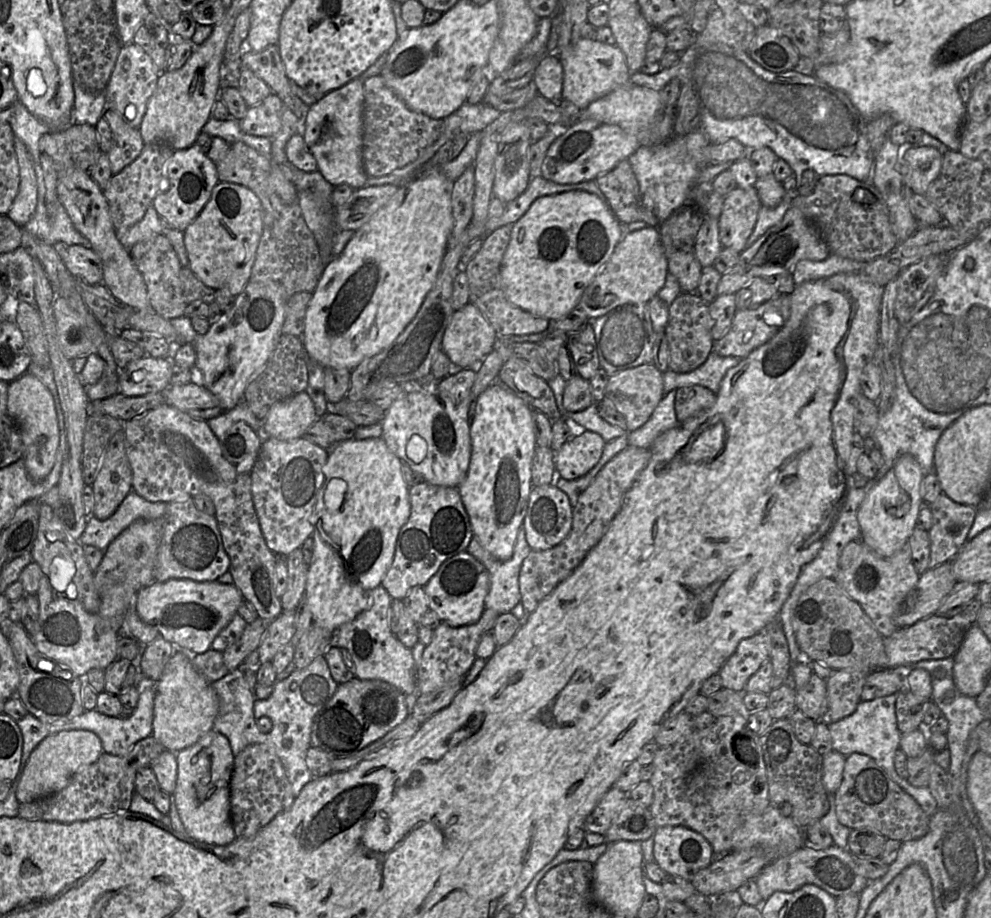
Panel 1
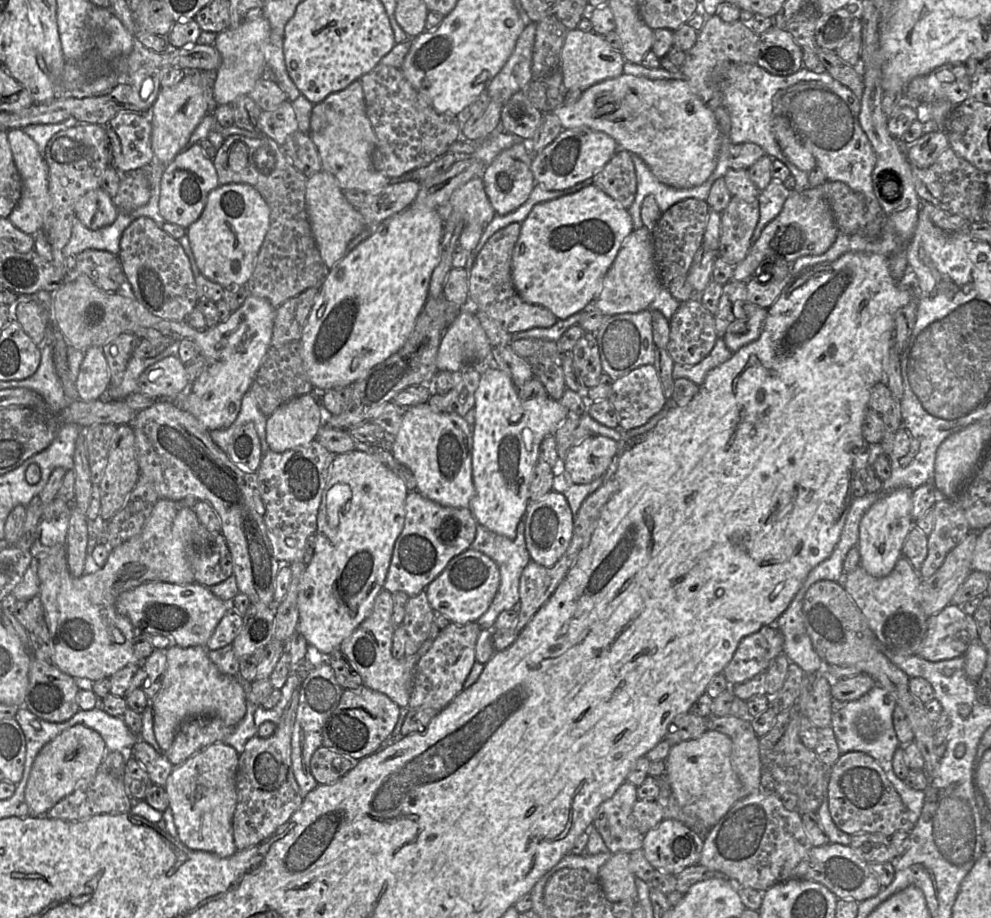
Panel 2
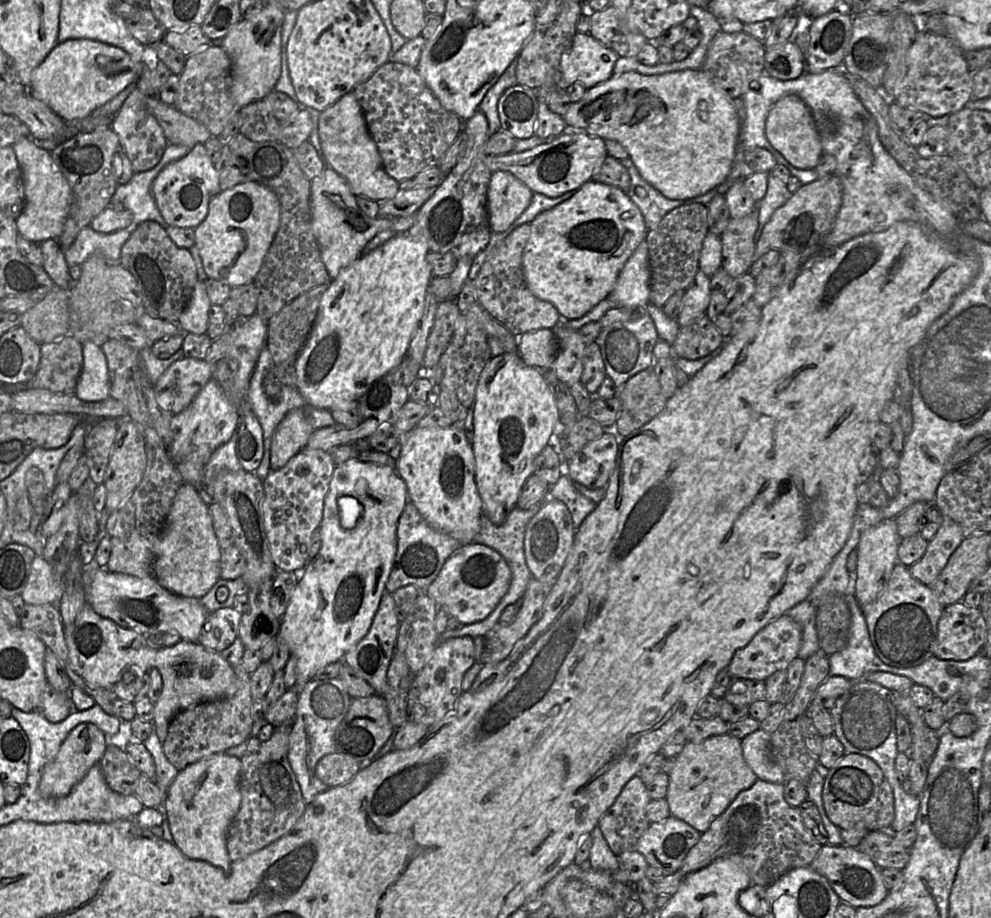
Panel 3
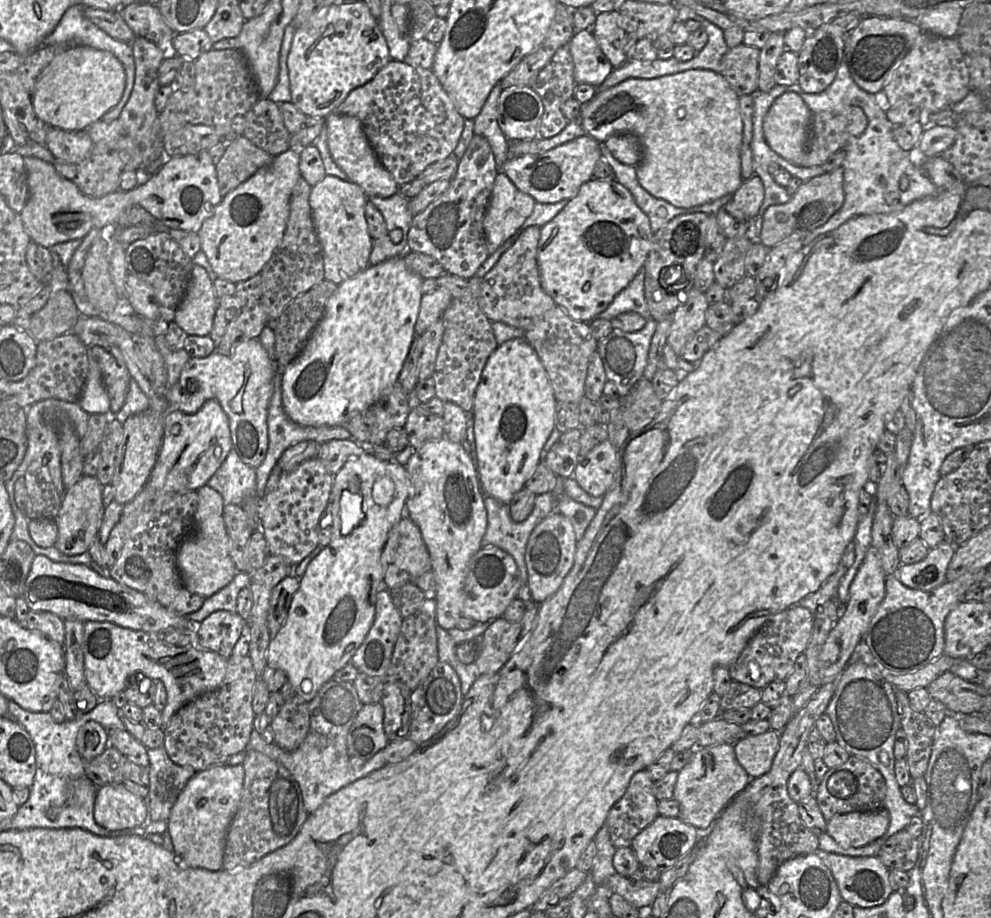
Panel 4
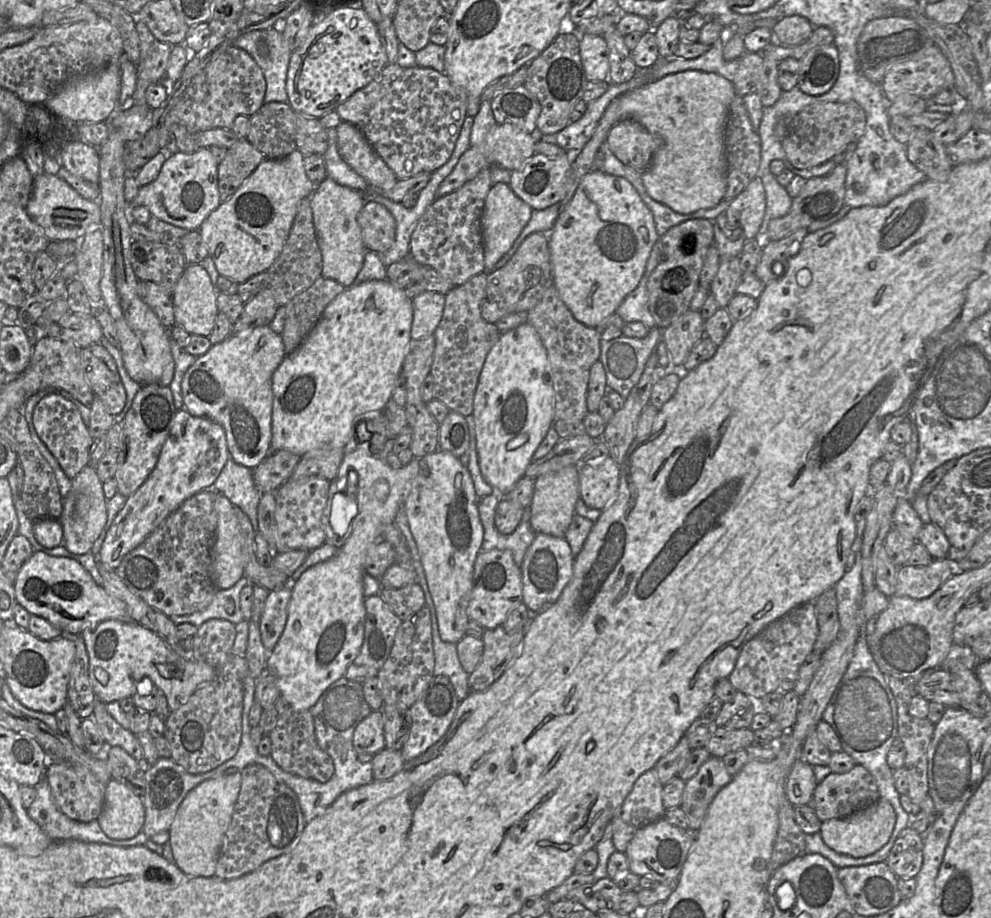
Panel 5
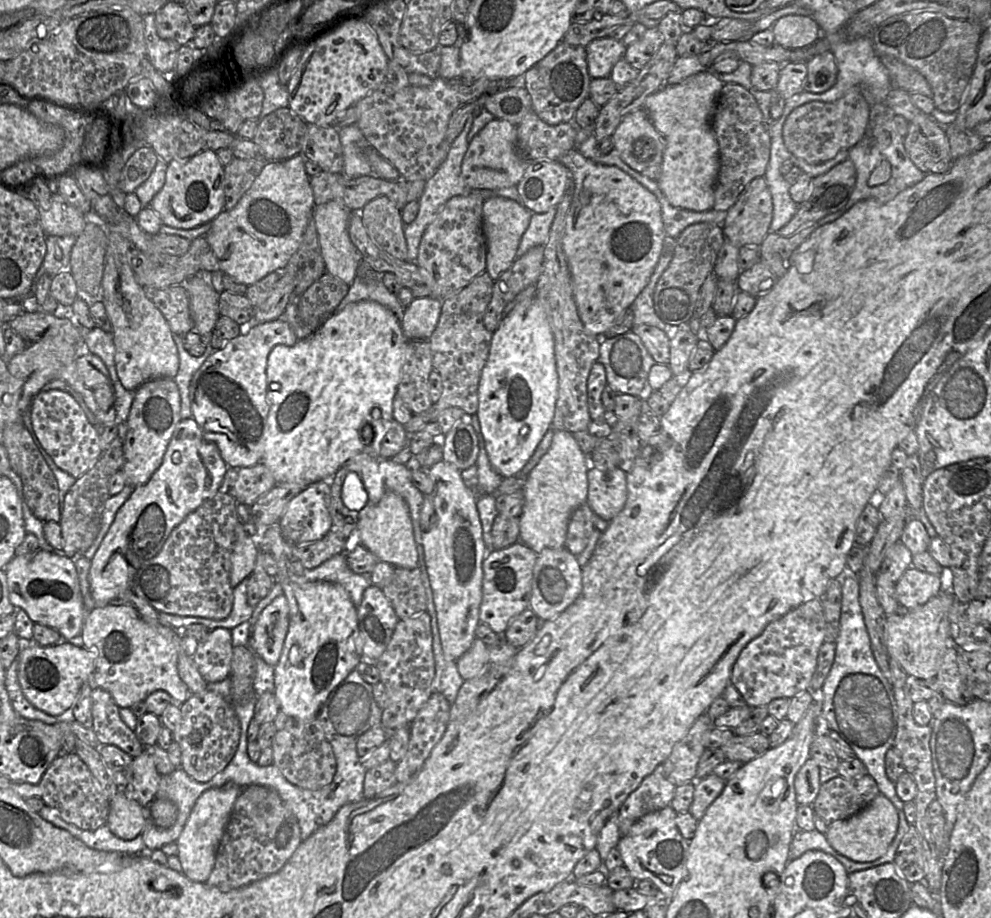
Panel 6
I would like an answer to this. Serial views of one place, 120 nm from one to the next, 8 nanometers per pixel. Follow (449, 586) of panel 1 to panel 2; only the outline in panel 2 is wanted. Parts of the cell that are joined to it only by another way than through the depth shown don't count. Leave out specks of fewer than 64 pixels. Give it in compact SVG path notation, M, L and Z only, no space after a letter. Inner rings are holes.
M468 548L452 558L445 569L425 589L434 612L446 616L451 623L465 625L476 622L489 608L500 584L497 564L484 553Z

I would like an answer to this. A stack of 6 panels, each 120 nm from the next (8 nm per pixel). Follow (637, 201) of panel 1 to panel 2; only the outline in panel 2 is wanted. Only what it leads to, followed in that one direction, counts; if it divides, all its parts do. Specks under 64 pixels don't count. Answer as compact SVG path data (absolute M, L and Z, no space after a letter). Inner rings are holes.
M619 149L610 161L595 173L592 181L629 210L637 191L637 177L631 152Z

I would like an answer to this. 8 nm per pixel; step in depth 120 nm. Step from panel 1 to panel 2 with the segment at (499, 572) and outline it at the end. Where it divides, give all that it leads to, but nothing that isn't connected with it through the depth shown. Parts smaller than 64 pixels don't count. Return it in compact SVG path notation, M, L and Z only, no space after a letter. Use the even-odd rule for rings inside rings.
M522 518L517 524L516 536L512 539L497 534L484 526L477 524L476 535L471 544L471 548L478 550L490 557L498 566L500 572L500 584L497 593L492 600L488 610L477 620L482 629L491 630L498 615L511 609L520 600L519 585L523 569L531 560L525 543L525 524Z

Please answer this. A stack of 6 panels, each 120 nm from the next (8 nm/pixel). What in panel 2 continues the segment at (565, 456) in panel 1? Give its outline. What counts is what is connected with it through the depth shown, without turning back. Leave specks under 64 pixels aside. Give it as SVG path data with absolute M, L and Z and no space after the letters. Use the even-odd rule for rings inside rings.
M590 435L571 447L563 462L564 472L575 484L588 484L614 465L618 443L602 435Z

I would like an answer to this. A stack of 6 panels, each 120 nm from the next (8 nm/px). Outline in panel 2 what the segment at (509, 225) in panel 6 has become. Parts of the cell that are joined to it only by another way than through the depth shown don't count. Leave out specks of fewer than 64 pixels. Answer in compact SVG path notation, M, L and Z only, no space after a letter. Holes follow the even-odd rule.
M523 141L503 150L483 172L484 190L497 215L509 214L522 206L536 184L531 170L530 142Z

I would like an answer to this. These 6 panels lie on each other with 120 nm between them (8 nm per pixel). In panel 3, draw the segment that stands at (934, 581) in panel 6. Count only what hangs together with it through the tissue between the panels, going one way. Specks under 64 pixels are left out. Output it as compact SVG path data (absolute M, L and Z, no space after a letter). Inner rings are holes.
M942 516L939 529L928 542L925 554L909 567L910 574L922 584L931 585L963 540L960 525L951 518Z

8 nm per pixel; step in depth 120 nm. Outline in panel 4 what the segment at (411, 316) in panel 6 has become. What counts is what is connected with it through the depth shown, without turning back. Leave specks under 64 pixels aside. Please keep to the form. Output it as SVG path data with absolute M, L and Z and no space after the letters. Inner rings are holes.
M438 287L435 291L424 294L415 324L415 335L422 335L432 324L442 318L453 297L449 290Z

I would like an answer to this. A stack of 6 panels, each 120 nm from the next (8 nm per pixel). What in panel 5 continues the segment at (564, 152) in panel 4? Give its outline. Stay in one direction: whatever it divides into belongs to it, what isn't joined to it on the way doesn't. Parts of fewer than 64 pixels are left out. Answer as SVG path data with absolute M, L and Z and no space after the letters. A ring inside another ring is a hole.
M566 151L559 158L535 153L525 164L511 172L514 193L535 210L559 204L566 195L571 164L579 151Z

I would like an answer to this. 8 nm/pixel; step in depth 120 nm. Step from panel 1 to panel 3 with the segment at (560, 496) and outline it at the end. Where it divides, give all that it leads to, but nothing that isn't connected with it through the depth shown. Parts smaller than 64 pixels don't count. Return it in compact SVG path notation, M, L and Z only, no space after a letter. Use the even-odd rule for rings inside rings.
M547 498L529 521L524 537L524 554L531 577L546 585L554 585L572 548L576 528L567 506L556 499Z

